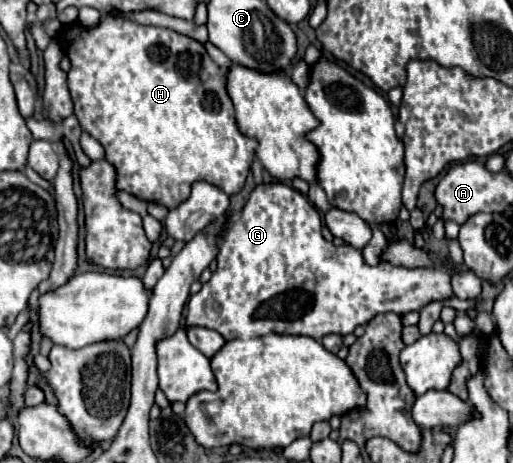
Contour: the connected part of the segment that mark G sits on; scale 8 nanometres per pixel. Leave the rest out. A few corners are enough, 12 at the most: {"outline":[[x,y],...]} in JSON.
{"outline":[[257,185],[187,325],[225,341],[347,335],[451,299],[375,267],[315,205]]}

